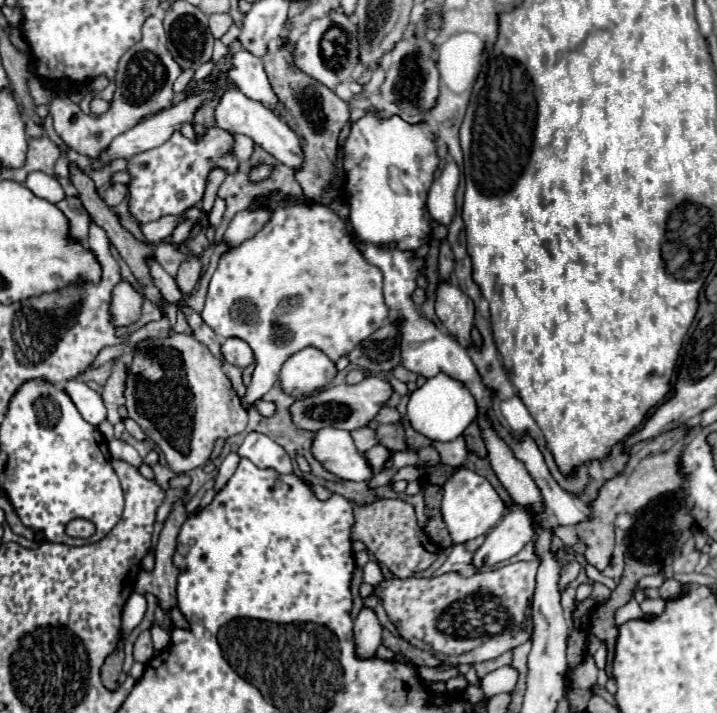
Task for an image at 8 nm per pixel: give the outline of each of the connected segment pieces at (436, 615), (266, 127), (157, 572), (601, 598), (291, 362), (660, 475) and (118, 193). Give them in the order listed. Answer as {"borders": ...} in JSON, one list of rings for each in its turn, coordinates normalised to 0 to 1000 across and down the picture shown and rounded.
{"borders":[[[[753,785],[717,788],[692,799],[664,802],[647,811],[622,802],[603,811],[536,811],[522,822],[544,872],[561,895],[580,895],[603,906],[605,917],[630,931],[664,931],[689,926],[742,895],[742,839]]],[[[332,123],[312,126],[312,132],[307,135],[307,140],[301,146],[298,160],[301,160],[301,174],[307,180],[312,180],[324,188],[349,191],[363,208],[368,208],[374,216],[379,216],[385,224],[391,224],[393,230],[399,230],[404,236],[413,236],[413,230],[418,230],[418,199],[413,196],[413,188],[377,151],[346,137]]],[[[248,701],[234,721],[229,741],[223,746],[223,757],[218,766],[218,797],[211,802],[194,804],[188,820],[188,830],[195,833],[211,832],[220,836],[229,856],[245,850],[245,811],[248,797],[240,788],[240,780],[245,774],[245,755],[248,746],[259,729],[259,712],[254,701]]],[[[826,816],[826,839],[831,842],[831,847],[840,847],[851,839],[851,825],[845,825],[837,816]]],[[[424,488],[404,499],[391,519],[391,541],[399,553],[416,558],[432,555],[460,541],[469,513],[441,488]]],[[[951,597],[951,600],[940,600],[929,609],[921,609],[918,614],[912,614],[907,620],[893,623],[879,637],[873,656],[862,668],[856,668],[840,679],[840,684],[834,687],[834,696],[823,704],[820,729],[801,735],[801,738],[775,738],[773,741],[775,752],[787,760],[787,766],[798,769],[806,760],[815,763],[817,766],[815,780],[820,783],[817,788],[826,791],[834,802],[840,802],[854,783],[856,752],[859,752],[856,749],[859,727],[865,721],[887,721],[890,715],[904,710],[918,696],[923,696],[929,690],[943,690],[954,679],[954,668],[946,665],[946,640],[951,634],[954,614],[957,614],[957,600]]],[[[159,258],[145,269],[145,283],[151,289],[162,289],[165,283],[170,283],[176,275],[176,261],[173,258]]]]}

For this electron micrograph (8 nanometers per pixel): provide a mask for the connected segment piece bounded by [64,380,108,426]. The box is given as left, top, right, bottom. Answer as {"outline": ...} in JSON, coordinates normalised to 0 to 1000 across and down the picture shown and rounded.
{"outline":[[[98,533],[89,547],[100,555],[100,564],[106,567],[109,578],[114,581],[114,586],[131,597],[139,597],[142,592],[148,592],[148,583],[151,583],[151,575],[145,569],[145,561],[142,555],[123,544],[120,536],[114,533]]]}

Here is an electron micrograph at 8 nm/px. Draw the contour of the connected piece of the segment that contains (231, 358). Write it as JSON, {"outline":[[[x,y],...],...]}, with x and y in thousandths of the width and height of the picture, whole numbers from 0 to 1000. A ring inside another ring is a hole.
{"outline":[[[318,474],[307,485],[307,494],[310,494],[310,505],[312,508],[318,508],[324,513],[332,513],[332,516],[343,516],[343,513],[349,513],[354,508],[351,491],[335,474]]]}

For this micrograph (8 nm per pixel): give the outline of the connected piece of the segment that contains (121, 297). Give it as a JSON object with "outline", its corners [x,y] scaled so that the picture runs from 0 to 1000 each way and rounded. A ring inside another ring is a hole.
{"outline":[[[167,396],[159,404],[153,440],[162,457],[181,457],[184,452],[190,452],[195,446],[195,429],[198,415],[179,396]]]}

